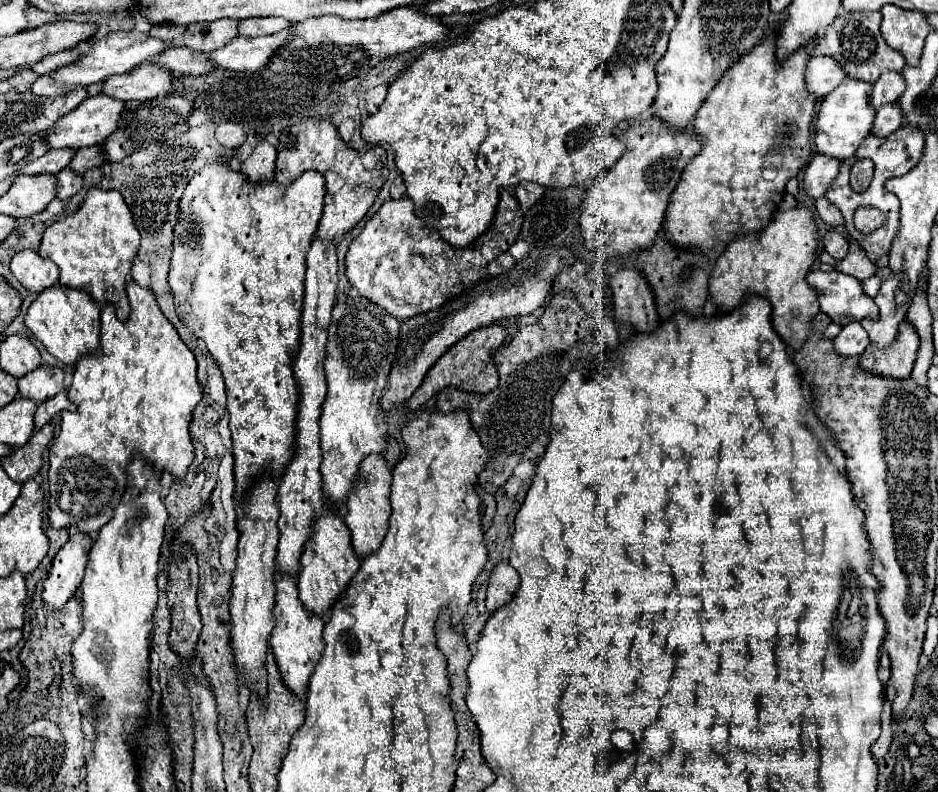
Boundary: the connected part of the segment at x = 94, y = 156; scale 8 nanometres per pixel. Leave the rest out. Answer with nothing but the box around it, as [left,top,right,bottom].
[70,146,104,174]

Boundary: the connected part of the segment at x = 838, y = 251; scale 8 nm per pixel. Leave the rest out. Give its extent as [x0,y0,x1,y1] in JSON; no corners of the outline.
[824,230,848,260]

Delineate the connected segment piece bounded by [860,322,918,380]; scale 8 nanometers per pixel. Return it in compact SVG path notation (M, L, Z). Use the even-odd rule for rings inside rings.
M902 322L898 326L896 342L888 350L880 350L880 354L876 354L876 350L872 350L872 344L866 348L866 352L860 358L860 370L884 378L904 380L912 372L916 352L918 334L908 322Z

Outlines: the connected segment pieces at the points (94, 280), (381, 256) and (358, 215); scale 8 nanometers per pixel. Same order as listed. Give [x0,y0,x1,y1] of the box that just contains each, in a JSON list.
[[40,188,140,322],[346,190,522,320],[276,118,388,240]]

